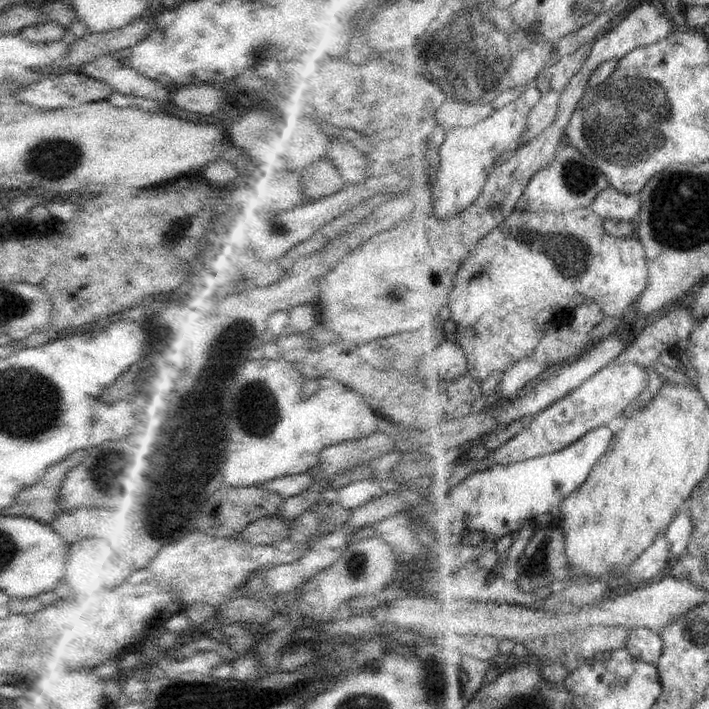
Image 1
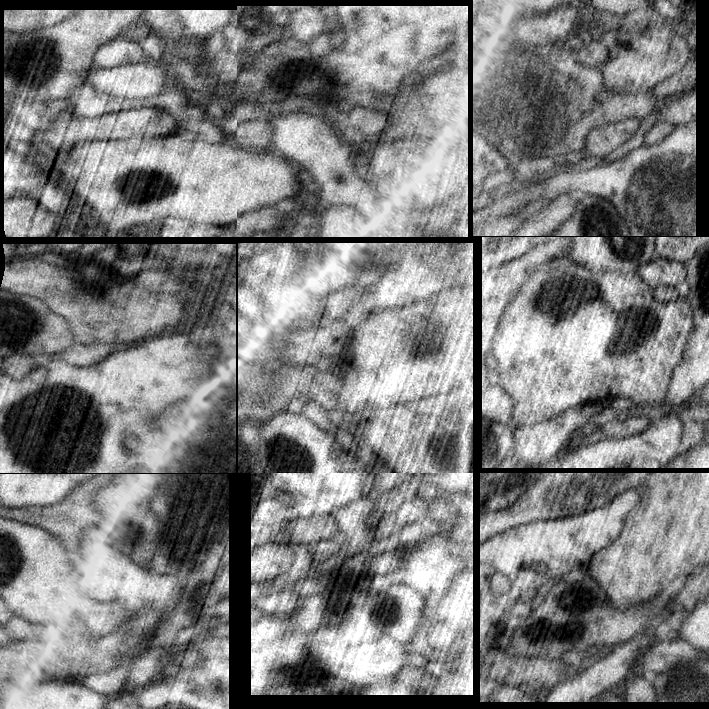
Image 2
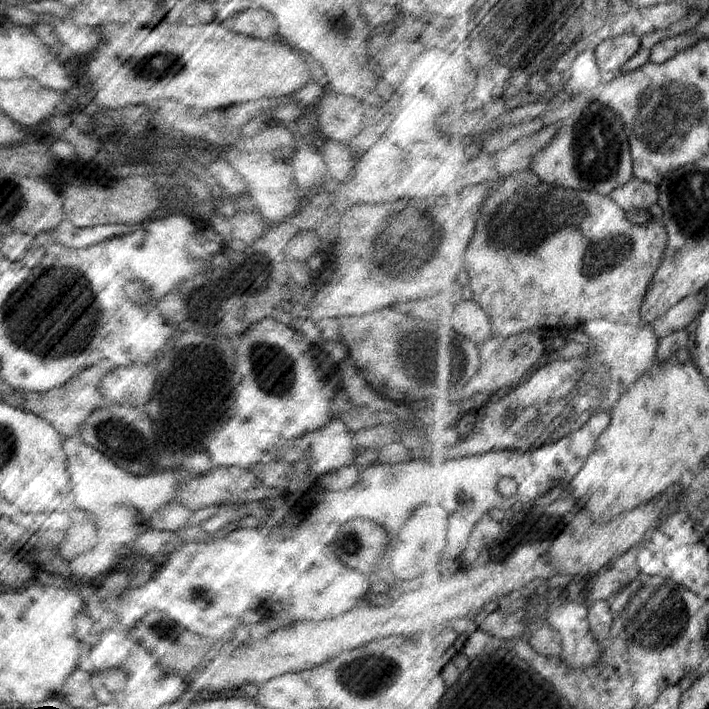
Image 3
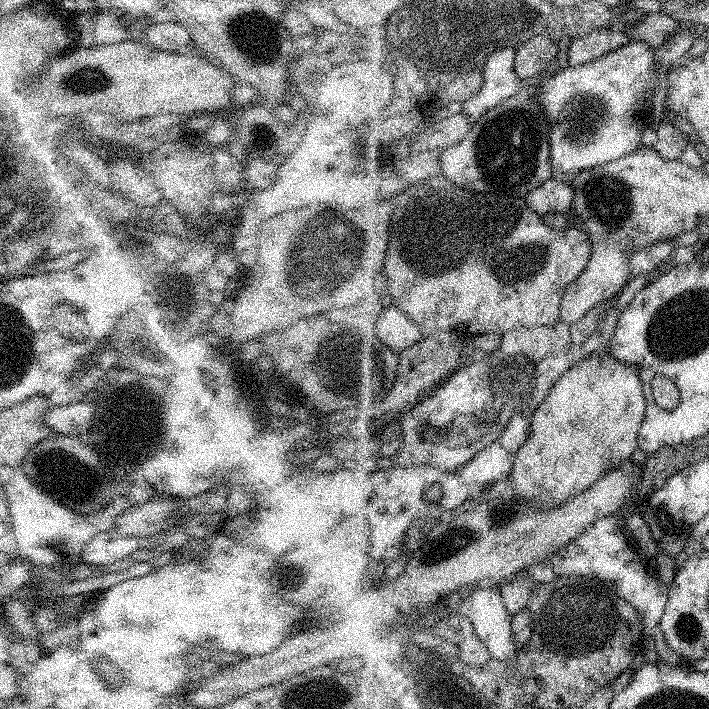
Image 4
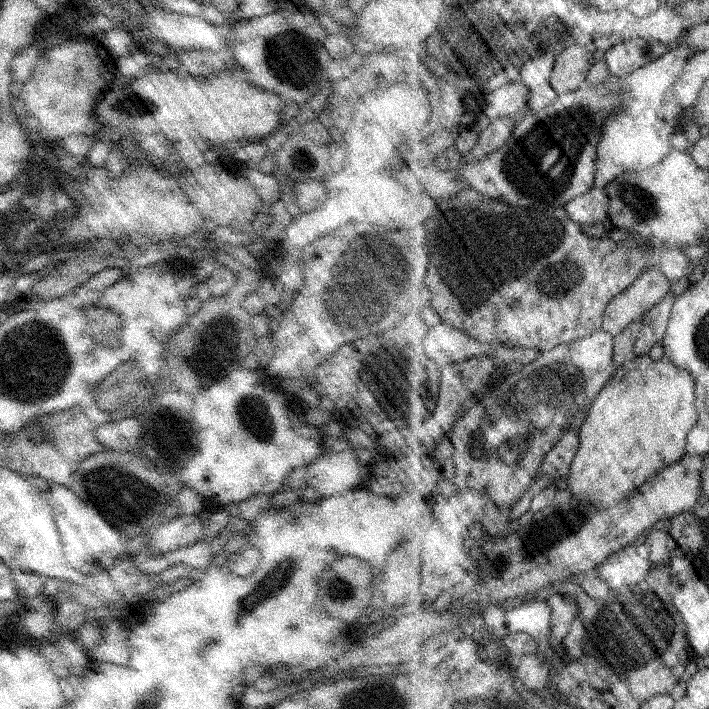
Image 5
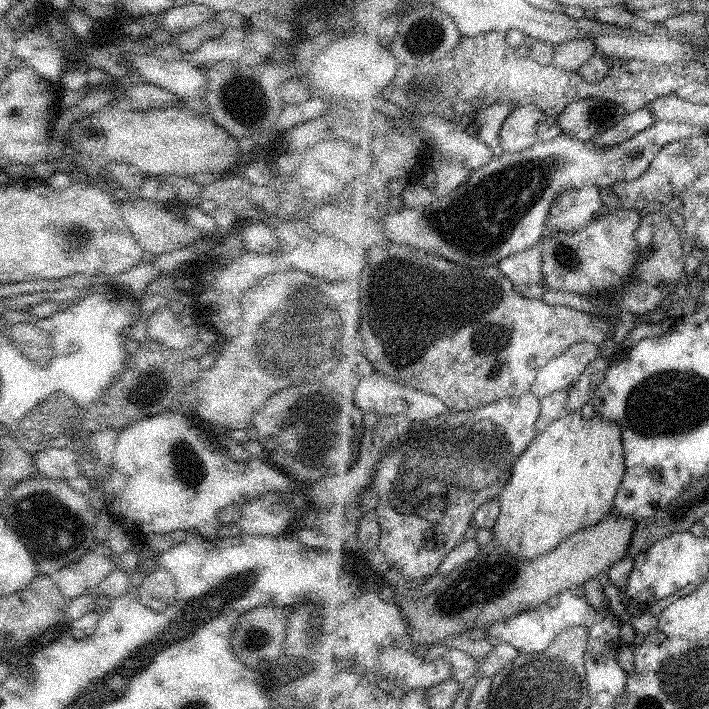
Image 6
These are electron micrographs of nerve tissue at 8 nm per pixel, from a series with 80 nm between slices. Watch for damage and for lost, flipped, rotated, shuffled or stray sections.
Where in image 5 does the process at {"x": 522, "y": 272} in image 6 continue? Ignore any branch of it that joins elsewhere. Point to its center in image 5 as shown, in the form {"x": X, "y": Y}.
{"x": 593, "y": 208}

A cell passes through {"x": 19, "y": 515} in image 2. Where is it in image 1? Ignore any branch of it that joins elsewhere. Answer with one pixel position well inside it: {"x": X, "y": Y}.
{"x": 39, "y": 502}

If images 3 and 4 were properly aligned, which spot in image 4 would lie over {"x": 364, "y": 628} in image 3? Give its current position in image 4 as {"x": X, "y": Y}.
{"x": 303, "y": 654}

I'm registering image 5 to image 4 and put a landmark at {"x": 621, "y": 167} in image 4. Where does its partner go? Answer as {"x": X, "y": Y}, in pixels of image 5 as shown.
{"x": 663, "y": 177}

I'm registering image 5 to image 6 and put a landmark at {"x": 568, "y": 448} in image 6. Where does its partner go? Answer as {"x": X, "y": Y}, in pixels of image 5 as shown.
{"x": 639, "y": 383}

